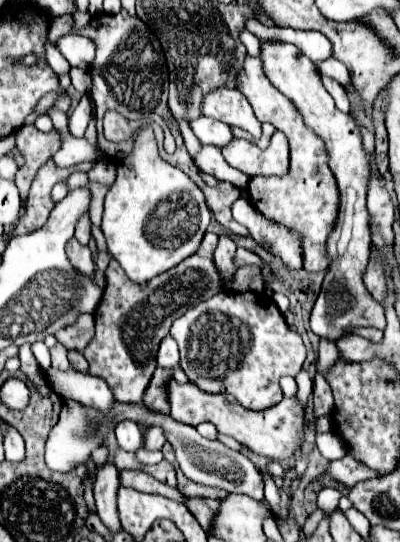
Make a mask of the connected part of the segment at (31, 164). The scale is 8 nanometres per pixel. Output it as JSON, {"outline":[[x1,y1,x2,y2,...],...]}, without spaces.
{"outline":[[22,126,16,132,16,148,24,156,24,166,16,172,16,186,20,190,20,198,26,200,38,168,58,152,60,134,56,130,44,134,36,126]]}

